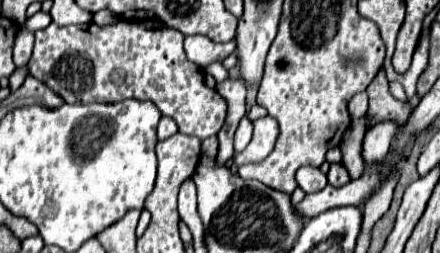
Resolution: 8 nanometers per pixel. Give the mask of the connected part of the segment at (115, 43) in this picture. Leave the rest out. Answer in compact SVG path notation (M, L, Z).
M119 20L117 24L109 26L97 26L95 22L81 24L81 26L63 26L49 24L43 30L35 32L35 50L29 62L29 74L33 74L37 80L41 80L45 86L49 86L55 94L59 94L67 104L93 104L93 102L121 102L127 98L137 100L151 100L159 106L163 116L171 116L179 132L207 138L215 136L219 128L225 122L227 114L227 102L217 94L217 90L211 90L203 82L203 70L187 60L183 50L185 36L179 30L161 28L161 30L143 30L139 24Z

